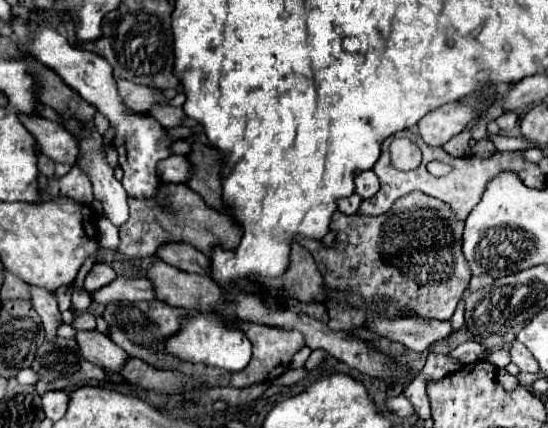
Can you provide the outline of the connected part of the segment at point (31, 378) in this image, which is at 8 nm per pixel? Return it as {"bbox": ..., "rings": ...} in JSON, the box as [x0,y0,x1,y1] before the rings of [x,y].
{"bbox":[16,368,39,385],"rings":[[[25,368],[20,369],[16,375],[16,379],[20,384],[35,385],[39,380],[39,376],[31,368]]]}

